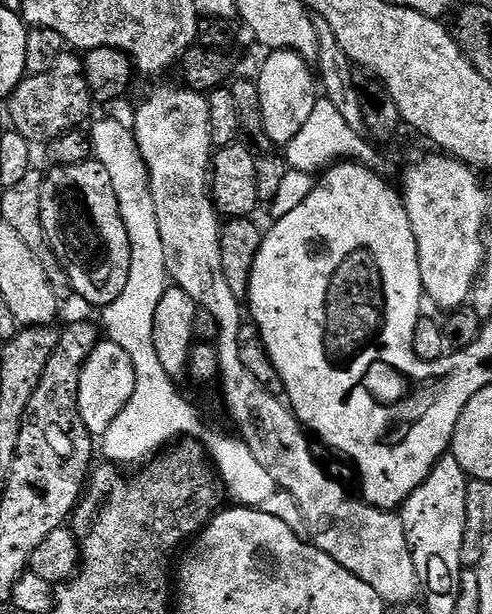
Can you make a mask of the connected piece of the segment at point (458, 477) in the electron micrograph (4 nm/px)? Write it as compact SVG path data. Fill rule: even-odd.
M448 452L435 464L429 478L409 496L399 510L410 550L416 560L416 581L449 582L455 588L463 574L462 560L466 495L469 479L454 456Z

